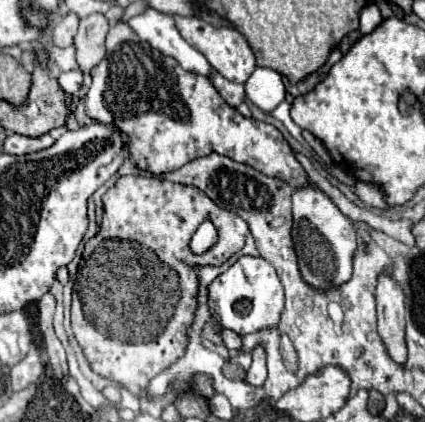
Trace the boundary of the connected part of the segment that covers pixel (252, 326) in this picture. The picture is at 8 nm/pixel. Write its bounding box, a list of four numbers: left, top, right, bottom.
[208,255,284,335]

